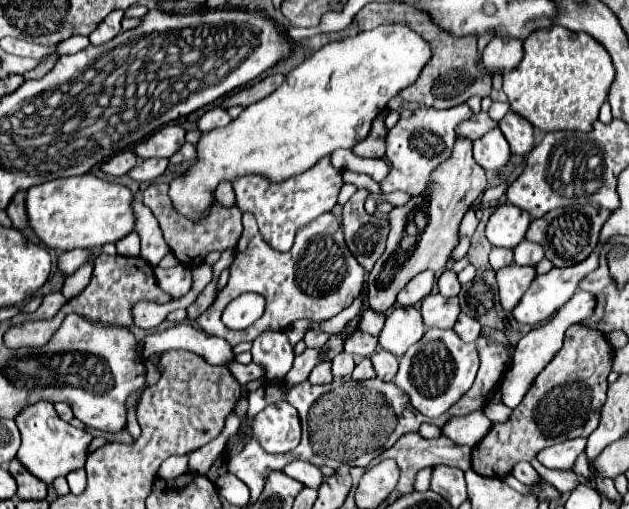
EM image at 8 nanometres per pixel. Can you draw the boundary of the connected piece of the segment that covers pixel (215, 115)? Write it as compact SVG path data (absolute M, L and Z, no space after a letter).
M208 110L200 122L198 122L198 128L202 132L208 132L208 130L214 130L214 128L220 128L220 126L228 126L230 124L230 116L226 110Z

